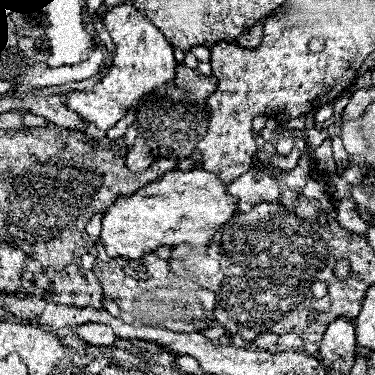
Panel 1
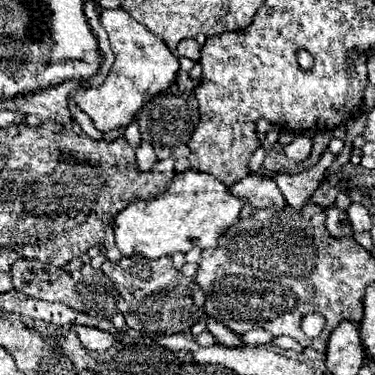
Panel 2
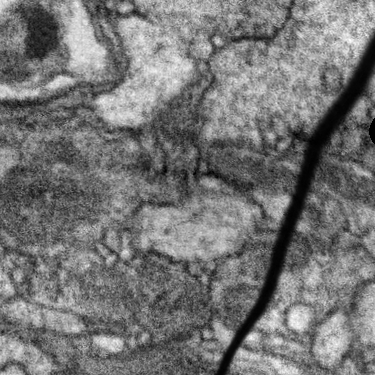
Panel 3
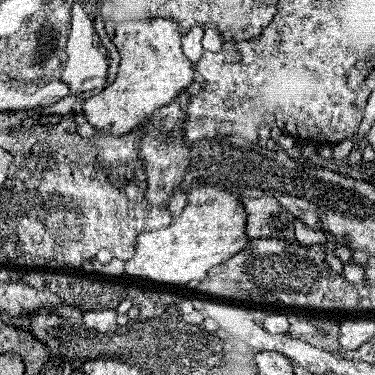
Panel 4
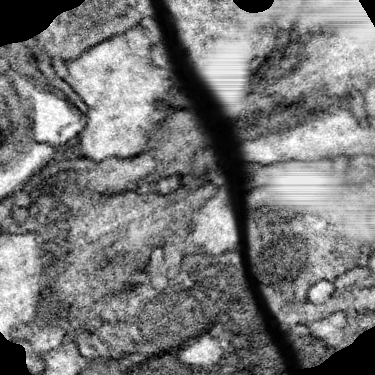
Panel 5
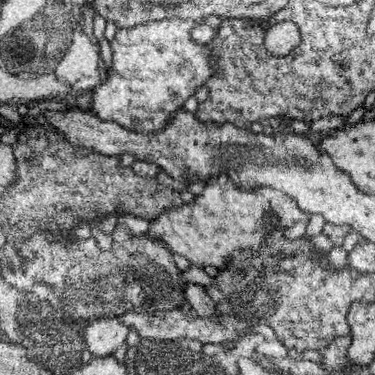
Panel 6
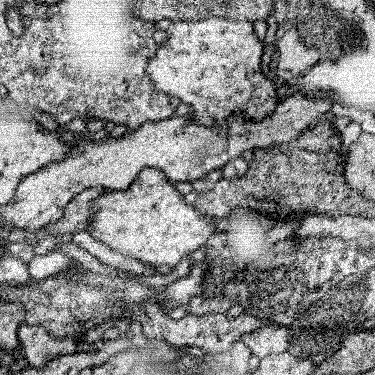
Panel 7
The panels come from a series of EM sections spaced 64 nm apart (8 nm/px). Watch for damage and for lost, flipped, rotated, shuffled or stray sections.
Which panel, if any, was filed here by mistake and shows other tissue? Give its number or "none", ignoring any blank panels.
none

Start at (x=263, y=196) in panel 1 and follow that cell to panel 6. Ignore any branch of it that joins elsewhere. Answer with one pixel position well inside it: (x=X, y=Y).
(x=286, y=210)

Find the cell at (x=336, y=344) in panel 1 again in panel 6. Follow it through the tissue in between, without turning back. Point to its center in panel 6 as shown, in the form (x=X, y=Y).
(x=372, y=328)

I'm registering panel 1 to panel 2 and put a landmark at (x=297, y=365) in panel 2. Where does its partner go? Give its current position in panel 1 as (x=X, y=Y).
(x=300, y=359)

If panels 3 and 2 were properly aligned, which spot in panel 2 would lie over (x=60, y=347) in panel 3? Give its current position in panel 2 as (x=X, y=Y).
(x=50, y=335)

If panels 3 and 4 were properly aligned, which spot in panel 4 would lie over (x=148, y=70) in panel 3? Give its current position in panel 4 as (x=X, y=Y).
(x=135, y=73)

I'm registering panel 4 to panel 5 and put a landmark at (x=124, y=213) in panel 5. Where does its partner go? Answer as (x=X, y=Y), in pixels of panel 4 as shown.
(x=91, y=190)

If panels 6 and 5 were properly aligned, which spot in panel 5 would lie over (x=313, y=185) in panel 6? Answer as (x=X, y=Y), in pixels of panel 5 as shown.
(x=265, y=139)

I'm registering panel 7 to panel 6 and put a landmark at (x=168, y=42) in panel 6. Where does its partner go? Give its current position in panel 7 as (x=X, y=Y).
(x=203, y=39)

